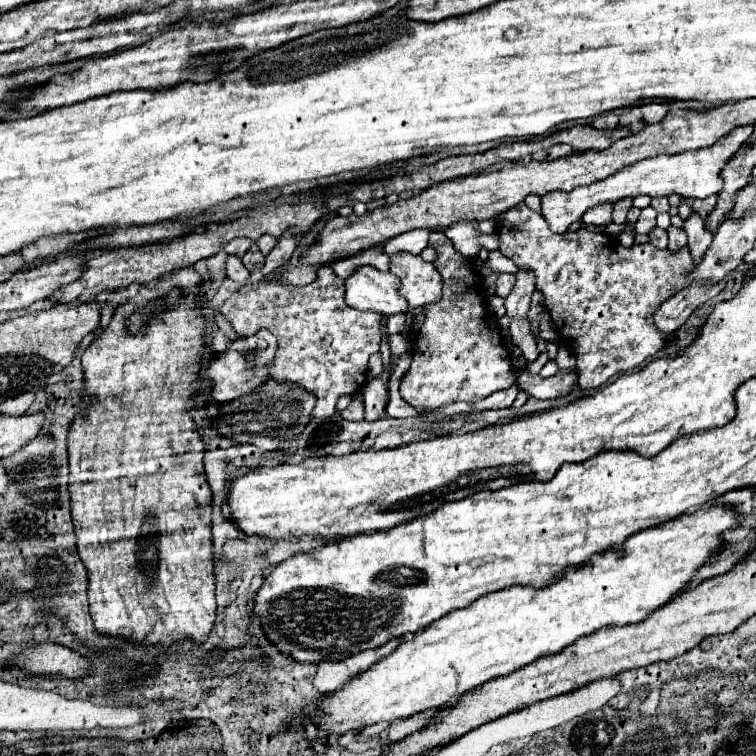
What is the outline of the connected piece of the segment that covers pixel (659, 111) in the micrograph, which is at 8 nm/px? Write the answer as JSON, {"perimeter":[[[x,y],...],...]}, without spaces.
{"perimeter":[[[651,102],[651,104],[645,104],[645,110],[643,110],[643,122],[645,124],[653,124],[653,122],[661,122],[663,116],[669,112],[669,104],[661,104],[661,102]]]}

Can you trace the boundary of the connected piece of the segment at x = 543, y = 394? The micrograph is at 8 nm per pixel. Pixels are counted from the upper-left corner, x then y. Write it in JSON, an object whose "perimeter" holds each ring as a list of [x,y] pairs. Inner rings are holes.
{"perimeter":[[[527,370],[517,378],[521,390],[535,398],[561,398],[571,394],[577,388],[577,372],[575,370],[559,370],[551,378],[529,376]]]}

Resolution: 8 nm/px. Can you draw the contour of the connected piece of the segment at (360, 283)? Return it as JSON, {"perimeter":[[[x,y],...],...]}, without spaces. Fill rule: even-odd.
{"perimeter":[[[359,266],[345,280],[345,302],[357,310],[375,310],[381,314],[407,312],[405,298],[397,294],[401,282],[389,272],[381,272],[375,266]]]}

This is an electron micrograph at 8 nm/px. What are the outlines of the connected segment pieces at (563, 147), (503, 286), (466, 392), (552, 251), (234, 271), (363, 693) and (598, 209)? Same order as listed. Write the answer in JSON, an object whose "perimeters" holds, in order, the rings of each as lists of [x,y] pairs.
{"perimeters":[[[[557,144],[547,149],[547,159],[553,160],[574,154],[575,151],[568,144]]],[[[501,272],[501,274],[497,276],[497,290],[495,290],[495,294],[505,298],[505,296],[511,292],[513,284],[515,284],[515,276],[513,276],[513,274],[507,274],[507,272]]],[[[431,232],[429,244],[435,248],[437,258],[433,266],[443,278],[443,298],[435,304],[425,306],[425,318],[419,328],[411,334],[411,366],[401,378],[401,398],[417,410],[433,410],[445,404],[463,400],[463,402],[479,402],[497,390],[505,390],[515,384],[511,354],[501,344],[501,330],[497,326],[497,318],[489,312],[485,300],[485,284],[483,278],[475,272],[475,258],[467,258],[453,248],[453,242],[443,232]]],[[[525,203],[503,212],[497,218],[497,234],[499,234],[499,252],[511,258],[519,268],[531,268],[537,276],[537,290],[543,292],[545,308],[551,314],[553,324],[565,330],[563,342],[575,352],[579,386],[583,390],[593,390],[603,386],[613,374],[637,368],[647,358],[655,356],[657,350],[665,348],[669,338],[659,332],[653,324],[653,312],[673,296],[677,290],[685,288],[685,274],[693,266],[693,258],[689,256],[689,248],[681,248],[677,252],[659,250],[653,244],[633,244],[625,248],[611,234],[591,232],[587,228],[579,228],[575,232],[555,234],[549,230],[545,218],[539,212],[529,210]]],[[[235,254],[227,256],[227,276],[229,276],[231,280],[235,280],[235,282],[245,282],[245,280],[249,278],[247,268],[243,266],[241,258],[235,256]]],[[[715,506],[715,508],[709,508],[709,510],[699,510],[691,516],[681,516],[681,518],[675,518],[673,522],[665,522],[665,526],[655,526],[653,530],[641,530],[637,534],[631,534],[625,542],[625,546],[621,550],[605,550],[605,554],[593,554],[593,560],[585,562],[581,568],[579,566],[567,566],[565,572],[561,574],[561,578],[557,578],[555,582],[543,586],[543,588],[533,588],[533,586],[509,586],[501,592],[493,592],[493,594],[485,594],[481,596],[477,602],[473,602],[473,606],[467,606],[465,610],[453,610],[449,612],[445,618],[439,618],[437,622],[431,622],[429,626],[425,626],[425,630],[419,630],[411,640],[403,640],[399,644],[397,650],[393,650],[389,656],[385,656],[383,660],[375,662],[367,672],[359,674],[355,680],[351,680],[347,686],[343,686],[341,690],[335,690],[333,694],[329,694],[321,704],[319,704],[319,714],[315,712],[313,716],[313,722],[315,726],[321,728],[321,734],[323,736],[329,736],[329,734],[345,734],[345,732],[351,732],[351,730],[359,730],[363,726],[371,726],[371,724],[377,724],[377,722],[391,722],[395,718],[409,718],[417,712],[423,712],[427,708],[437,708],[437,706],[443,706],[443,704],[449,704],[449,702],[457,702],[457,698],[461,694],[467,694],[469,690],[475,690],[479,688],[481,684],[497,678],[497,676],[505,676],[505,674],[511,674],[513,670],[519,670],[521,666],[527,666],[543,656],[549,656],[549,654],[557,654],[561,650],[565,650],[567,646],[571,646],[573,642],[577,642],[579,638],[583,636],[589,636],[601,628],[607,628],[607,626],[623,626],[623,624],[631,624],[631,622],[641,622],[643,618],[647,618],[653,610],[657,610],[659,606],[663,606],[665,602],[669,602],[673,598],[673,594],[677,590],[681,590],[693,576],[695,572],[707,564],[715,552],[715,548],[721,544],[721,538],[719,534],[723,530],[729,530],[729,528],[735,528],[737,526],[737,512],[733,512],[731,508],[725,508],[725,506]]],[[[603,202],[601,206],[593,206],[593,210],[587,210],[583,214],[583,222],[585,224],[597,224],[597,226],[609,224],[611,222],[611,210],[613,210],[613,206],[609,202]]]]}

